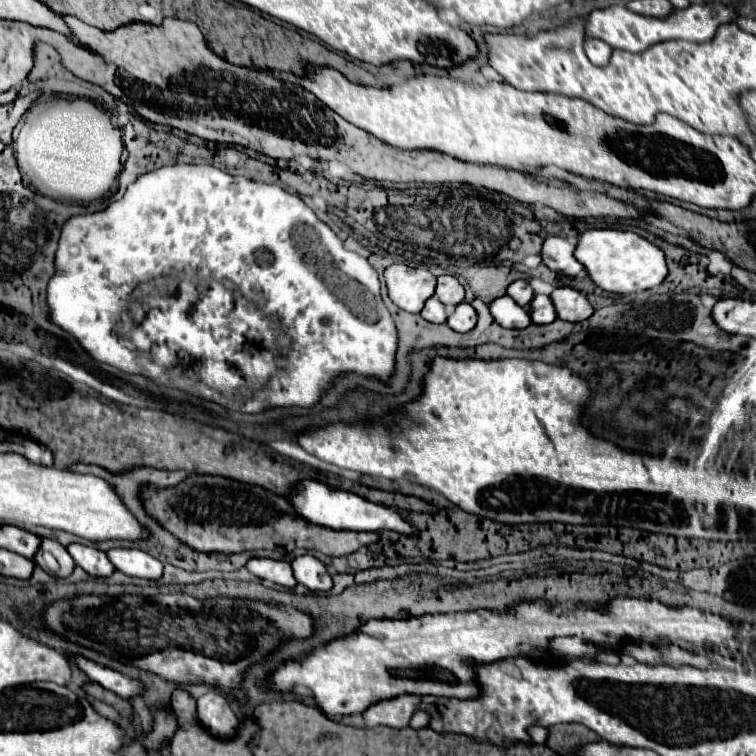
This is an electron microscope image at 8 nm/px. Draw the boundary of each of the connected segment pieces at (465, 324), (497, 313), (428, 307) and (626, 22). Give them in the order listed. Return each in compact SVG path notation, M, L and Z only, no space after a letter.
M462 302L460 306L456 306L456 310L450 314L448 318L448 326L456 332L470 332L476 326L476 310Z
M500 296L500 298L494 298L490 304L490 314L492 318L504 326L504 328L516 328L516 330L522 330L522 328L528 328L532 324L530 320L530 314L526 312L526 308L518 306L510 296Z
M432 296L432 298L426 300L420 316L422 316L424 320L428 320L428 322L442 324L442 322L446 322L446 308L444 308L444 304L442 304L436 296Z
M692 4L684 10L674 10L674 18L648 18L626 10L624 6L610 6L604 10L594 10L588 16L588 26L584 34L588 38L599 38L608 42L612 48L622 48L628 52L644 52L648 46L664 40L690 40L690 42L708 42L716 28L724 22L732 22L736 12L724 4Z

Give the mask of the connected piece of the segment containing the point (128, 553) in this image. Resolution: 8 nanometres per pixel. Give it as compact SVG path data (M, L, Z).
M112 548L108 550L108 558L116 566L116 570L124 572L126 576L148 578L148 580L158 580L162 576L162 568L164 568L162 562L144 550Z

